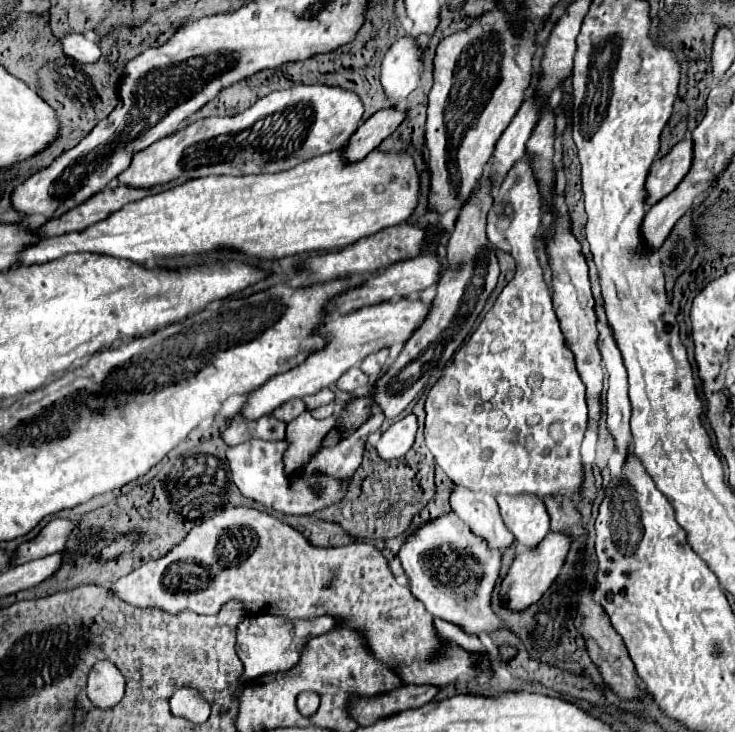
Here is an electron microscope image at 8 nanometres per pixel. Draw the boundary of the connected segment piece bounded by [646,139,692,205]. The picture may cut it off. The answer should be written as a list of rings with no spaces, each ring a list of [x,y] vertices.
[[[684,139],[676,143],[668,155],[656,159],[654,167],[650,167],[650,175],[646,177],[646,203],[654,205],[668,193],[672,193],[678,183],[684,179],[692,165],[692,141]]]

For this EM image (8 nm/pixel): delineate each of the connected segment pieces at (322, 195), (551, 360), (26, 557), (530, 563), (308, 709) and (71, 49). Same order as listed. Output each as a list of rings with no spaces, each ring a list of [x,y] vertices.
[[[344,147],[340,151],[330,151],[298,163],[290,171],[280,171],[278,175],[210,175],[192,179],[180,187],[168,189],[160,195],[144,197],[140,201],[128,203],[120,211],[112,213],[108,219],[88,227],[84,231],[66,233],[62,237],[42,239],[36,245],[28,247],[20,255],[20,265],[48,263],[68,253],[90,251],[102,255],[124,257],[134,263],[156,267],[164,257],[186,255],[186,253],[204,253],[218,247],[230,247],[256,257],[280,259],[286,255],[296,255],[304,251],[336,251],[356,243],[358,239],[376,235],[378,231],[400,225],[408,221],[418,207],[420,193],[420,173],[410,153],[390,153],[374,149],[370,155],[358,163],[344,161]]]
[[[524,155],[498,185],[494,205],[486,217],[488,239],[516,259],[518,271],[486,313],[480,327],[472,333],[470,341],[460,347],[442,377],[428,391],[424,433],[434,461],[446,471],[448,479],[458,485],[472,491],[490,491],[494,497],[500,493],[534,493],[540,497],[562,493],[576,503],[582,481],[580,443],[586,433],[588,407],[584,383],[574,367],[574,355],[564,343],[552,297],[544,283],[544,267],[534,245],[540,231],[540,207],[540,187],[530,157]]]
[[[68,519],[50,521],[32,541],[22,543],[14,551],[14,559],[10,559],[10,565],[22,565],[22,563],[34,561],[38,557],[60,553],[66,545],[66,539],[68,539],[68,533],[72,531],[72,527],[74,527],[74,523]]]
[[[550,531],[550,535],[546,535],[546,539],[542,539],[542,543],[538,547],[534,547],[534,551],[528,549],[514,559],[508,575],[502,581],[502,597],[504,597],[504,601],[508,603],[510,609],[526,609],[542,597],[542,593],[558,577],[558,573],[560,573],[560,569],[566,561],[566,555],[570,551],[570,545],[572,545],[570,535]]]
[[[304,691],[297,698],[297,707],[299,712],[305,716],[312,716],[320,706],[320,696],[311,691]]]
[[[80,33],[64,35],[60,45],[68,57],[72,57],[80,63],[94,63],[100,59],[100,47],[86,35],[80,35]]]

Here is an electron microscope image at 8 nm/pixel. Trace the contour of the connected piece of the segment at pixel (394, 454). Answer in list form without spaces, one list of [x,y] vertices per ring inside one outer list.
[[[406,415],[404,419],[396,421],[394,425],[390,425],[380,441],[374,445],[374,449],[378,451],[378,455],[386,461],[390,459],[398,459],[402,455],[406,455],[414,443],[414,435],[416,435],[416,415]]]

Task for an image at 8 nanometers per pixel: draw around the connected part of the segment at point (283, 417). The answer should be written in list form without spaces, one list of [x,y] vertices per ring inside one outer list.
[[[292,399],[290,403],[284,403],[282,407],[276,407],[272,411],[272,415],[284,423],[290,423],[292,419],[296,419],[302,411],[306,411],[306,405],[302,399]]]

